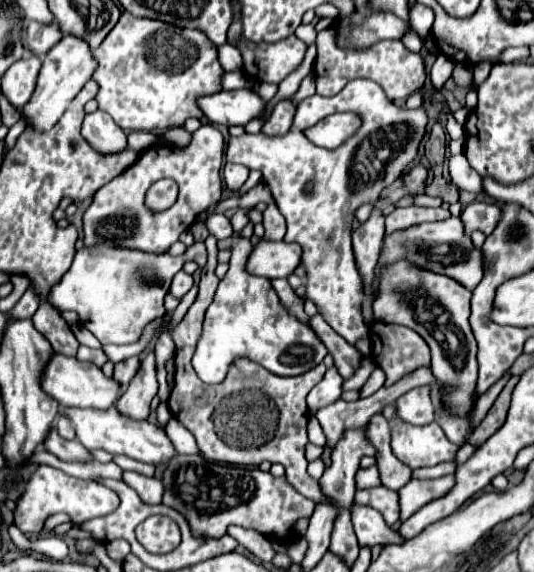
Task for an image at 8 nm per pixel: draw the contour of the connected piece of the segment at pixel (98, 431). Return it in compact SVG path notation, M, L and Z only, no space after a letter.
M65 407L59 411L61 415L69 417L69 421L75 427L77 441L83 443L89 451L91 449L105 449L113 455L127 455L131 459L151 463L151 465L161 465L167 463L173 455L173 443L165 435L165 429L159 425L151 425L149 421L133 421L131 417L119 415L117 407L109 407L105 411L101 409L77 409L77 407Z

